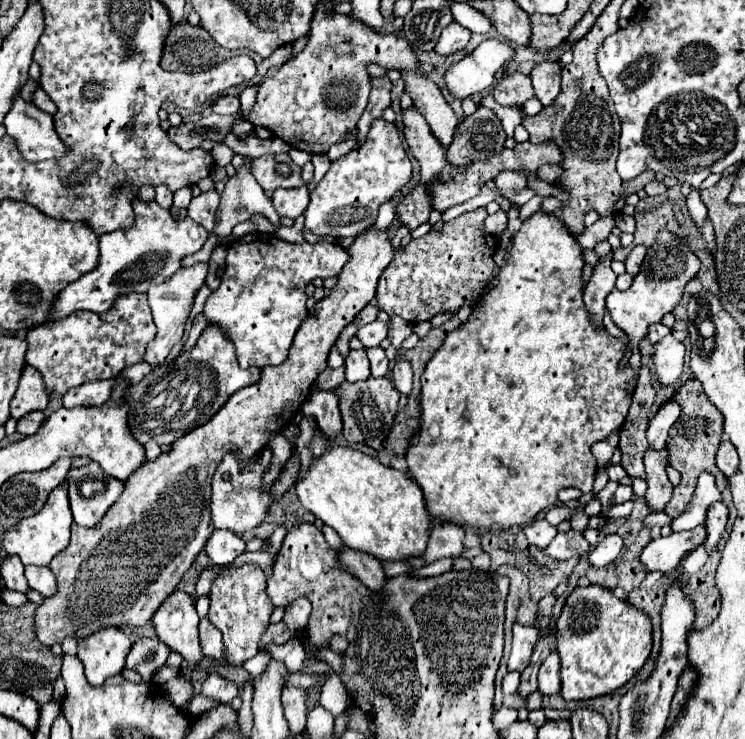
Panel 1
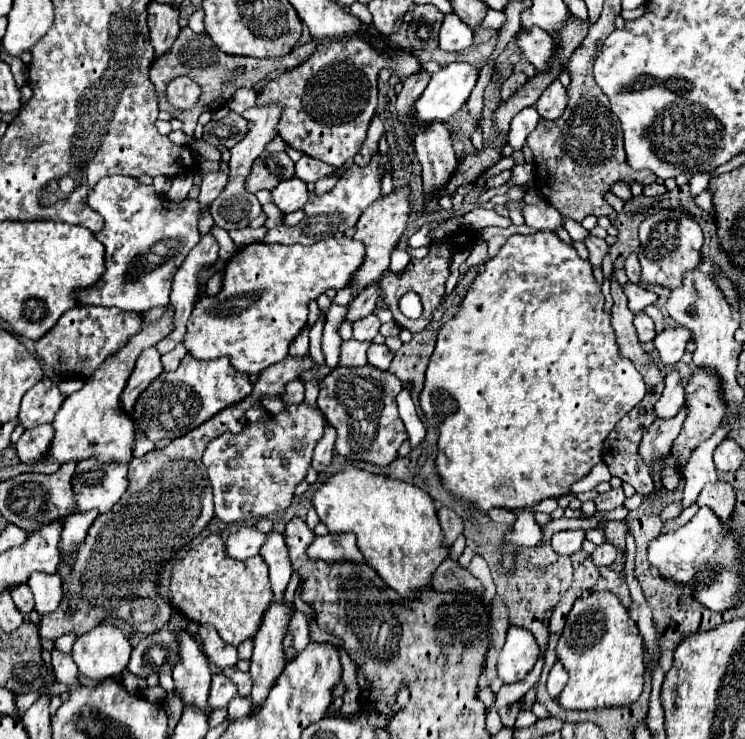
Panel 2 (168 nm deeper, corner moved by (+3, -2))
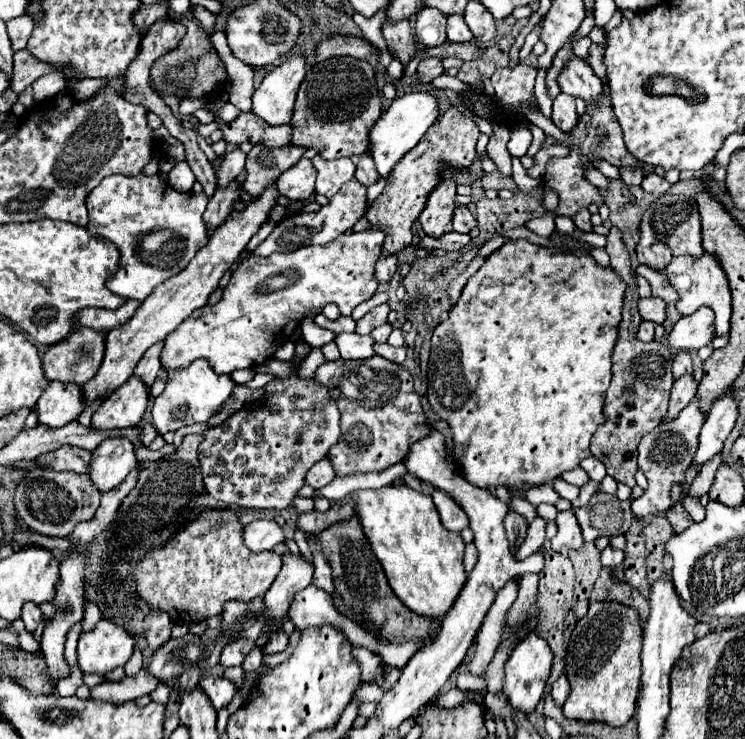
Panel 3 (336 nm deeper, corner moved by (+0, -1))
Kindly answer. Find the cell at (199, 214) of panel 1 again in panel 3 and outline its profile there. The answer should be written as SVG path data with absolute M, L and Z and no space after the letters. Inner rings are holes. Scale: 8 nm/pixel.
M234 149L224 155L222 165L216 169L216 185L220 189L224 189L244 169L244 159L246 159L246 153L242 153L240 149Z

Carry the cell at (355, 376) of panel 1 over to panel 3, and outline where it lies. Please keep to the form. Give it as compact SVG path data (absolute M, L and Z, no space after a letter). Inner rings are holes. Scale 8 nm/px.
M340 333L336 339L342 359L368 359L374 355L374 341L370 335L362 337L358 333Z

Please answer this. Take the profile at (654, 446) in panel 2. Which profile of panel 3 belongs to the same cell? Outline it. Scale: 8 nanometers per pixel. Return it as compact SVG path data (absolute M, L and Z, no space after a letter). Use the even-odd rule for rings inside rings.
M684 375L680 377L674 387L672 387L672 395L670 395L670 407L668 407L668 413L664 417L662 423L668 423L672 419L678 417L678 413L696 397L696 381L692 375Z

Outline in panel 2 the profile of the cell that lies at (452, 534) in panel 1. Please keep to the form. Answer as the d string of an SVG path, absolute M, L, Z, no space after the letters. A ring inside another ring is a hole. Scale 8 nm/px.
M441 506L437 510L439 514L439 522L441 522L441 528L445 532L445 544L453 544L455 538L463 532L463 520L447 506Z

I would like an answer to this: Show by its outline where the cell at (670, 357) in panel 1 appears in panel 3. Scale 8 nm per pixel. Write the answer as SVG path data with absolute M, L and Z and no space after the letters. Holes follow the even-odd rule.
M700 307L696 313L682 317L666 337L674 353L696 351L708 345L712 339L714 339L714 313L708 307Z

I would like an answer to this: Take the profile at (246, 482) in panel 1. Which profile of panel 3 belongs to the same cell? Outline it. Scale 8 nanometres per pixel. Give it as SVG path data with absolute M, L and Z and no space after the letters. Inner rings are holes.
M296 375L284 381L274 379L266 385L264 397L246 403L222 425L204 433L198 455L208 495L226 507L274 511L290 507L296 493L304 487L308 469L336 445L340 437L338 421L340 411L326 387L312 379L302 381ZM266 413L272 413L272 423L270 433L262 437L260 431L268 425Z

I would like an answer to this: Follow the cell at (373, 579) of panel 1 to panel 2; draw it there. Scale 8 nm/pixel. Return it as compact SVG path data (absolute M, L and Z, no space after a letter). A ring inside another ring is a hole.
M329 532L325 536L315 536L307 554L309 558L321 558L325 562L337 562L337 560L365 562L361 558L361 552L357 550L355 534L351 532L339 532L339 534Z

